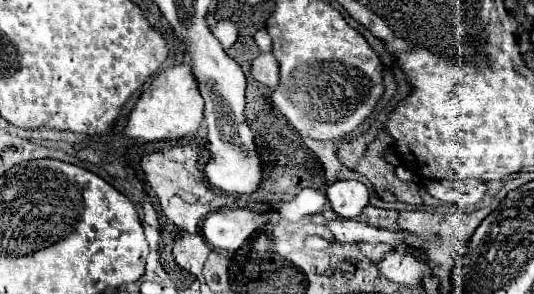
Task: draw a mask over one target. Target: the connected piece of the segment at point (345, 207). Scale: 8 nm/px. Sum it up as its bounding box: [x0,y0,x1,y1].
[325,181,369,219]

